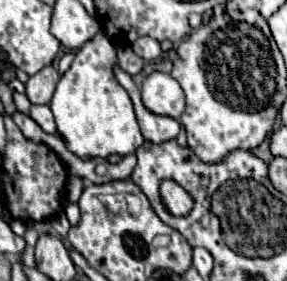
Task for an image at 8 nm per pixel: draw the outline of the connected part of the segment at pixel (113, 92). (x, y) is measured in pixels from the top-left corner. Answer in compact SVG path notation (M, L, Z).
M100 30L76 52L70 70L60 78L54 98L50 100L60 136L64 138L68 150L82 160L108 158L110 154L128 156L144 144L132 100L114 74L114 66L118 62L116 54L118 46L114 38Z

